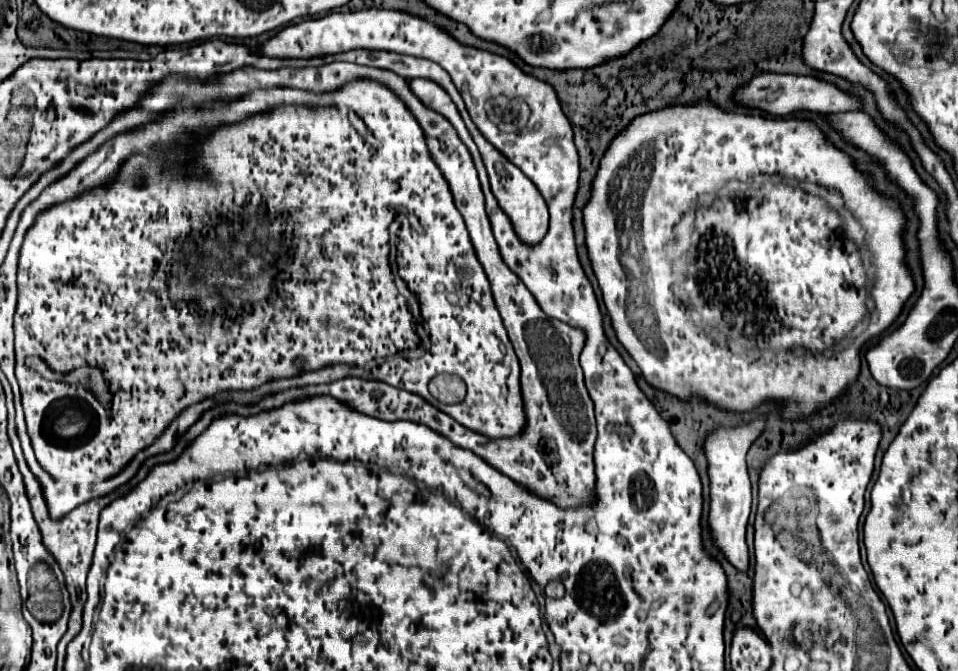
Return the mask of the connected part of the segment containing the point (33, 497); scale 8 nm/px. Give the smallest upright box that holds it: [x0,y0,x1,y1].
[4,381,98,621]

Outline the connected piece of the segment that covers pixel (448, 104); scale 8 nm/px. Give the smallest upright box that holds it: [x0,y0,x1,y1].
[408,79,474,147]

